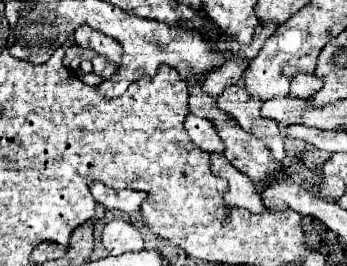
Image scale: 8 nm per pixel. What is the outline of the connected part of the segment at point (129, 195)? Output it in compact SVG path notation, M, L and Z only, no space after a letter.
M92 182L90 192L96 202L104 204L106 208L114 208L126 214L134 214L140 210L140 204L146 200L146 192L136 190L112 190L102 182Z

